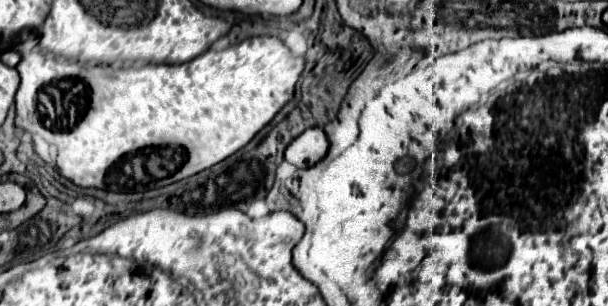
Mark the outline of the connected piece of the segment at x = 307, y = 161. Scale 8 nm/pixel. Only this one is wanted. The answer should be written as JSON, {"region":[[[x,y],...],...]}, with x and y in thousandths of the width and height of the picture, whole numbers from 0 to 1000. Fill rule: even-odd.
{"region":[[[507,418],[470,484],[470,523],[487,549],[510,549],[539,497],[539,451],[530,418]]]}

